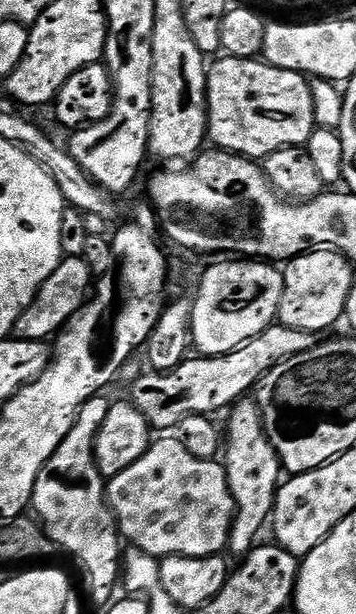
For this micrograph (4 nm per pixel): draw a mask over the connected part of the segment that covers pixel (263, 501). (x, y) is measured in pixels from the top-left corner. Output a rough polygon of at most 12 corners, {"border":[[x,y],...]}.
{"border":[[256,398],[223,431],[233,498],[227,551],[244,557],[270,522],[283,479]]}

